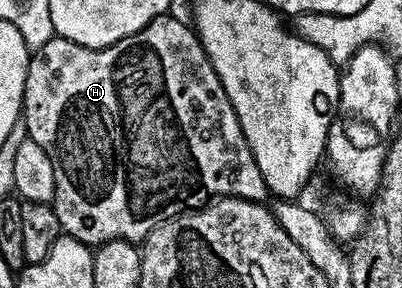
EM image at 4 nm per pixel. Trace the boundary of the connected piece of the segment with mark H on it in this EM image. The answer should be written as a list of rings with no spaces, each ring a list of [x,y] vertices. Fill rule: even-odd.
[[[161,16],[150,20],[150,24],[146,24],[146,28],[142,28],[138,32],[134,32],[130,36],[126,36],[122,40],[118,40],[112,46],[103,46],[100,50],[95,50],[89,46],[80,46],[76,42],[71,42],[65,38],[55,36],[49,40],[48,43],[42,44],[40,50],[35,51],[29,57],[28,60],[28,71],[26,72],[26,84],[24,85],[24,105],[22,107],[22,125],[26,131],[27,137],[32,138],[38,144],[42,144],[42,148],[50,156],[50,160],[54,164],[54,188],[56,189],[56,196],[54,199],[54,205],[56,208],[56,215],[60,221],[61,231],[67,237],[76,238],[80,242],[84,243],[85,246],[89,248],[95,248],[103,244],[103,242],[109,242],[110,240],[126,240],[127,242],[135,242],[137,244],[143,243],[144,239],[148,237],[148,233],[155,228],[162,220],[167,218],[173,218],[175,214],[182,214],[185,210],[189,209],[190,203],[188,202],[192,198],[192,174],[197,178],[198,181],[204,185],[204,190],[208,196],[223,196],[226,198],[245,198],[247,202],[259,202],[263,203],[265,201],[264,197],[270,194],[266,180],[262,180],[262,172],[258,168],[258,164],[254,160],[254,156],[250,152],[248,147],[248,141],[246,136],[242,132],[240,127],[240,121],[238,116],[234,112],[234,108],[230,104],[230,100],[226,96],[226,88],[222,88],[222,80],[218,76],[218,72],[212,67],[212,61],[208,59],[207,52],[204,51],[204,46],[200,42],[199,37],[191,25],[188,26],[184,22],[179,22],[178,19],[172,18],[173,16]]]

